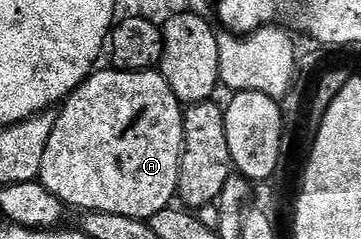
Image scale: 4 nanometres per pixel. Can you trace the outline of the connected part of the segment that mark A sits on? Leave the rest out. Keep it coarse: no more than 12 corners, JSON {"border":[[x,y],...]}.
{"border":[[95,70],[40,181],[67,208],[175,202],[184,107],[161,70]]}

